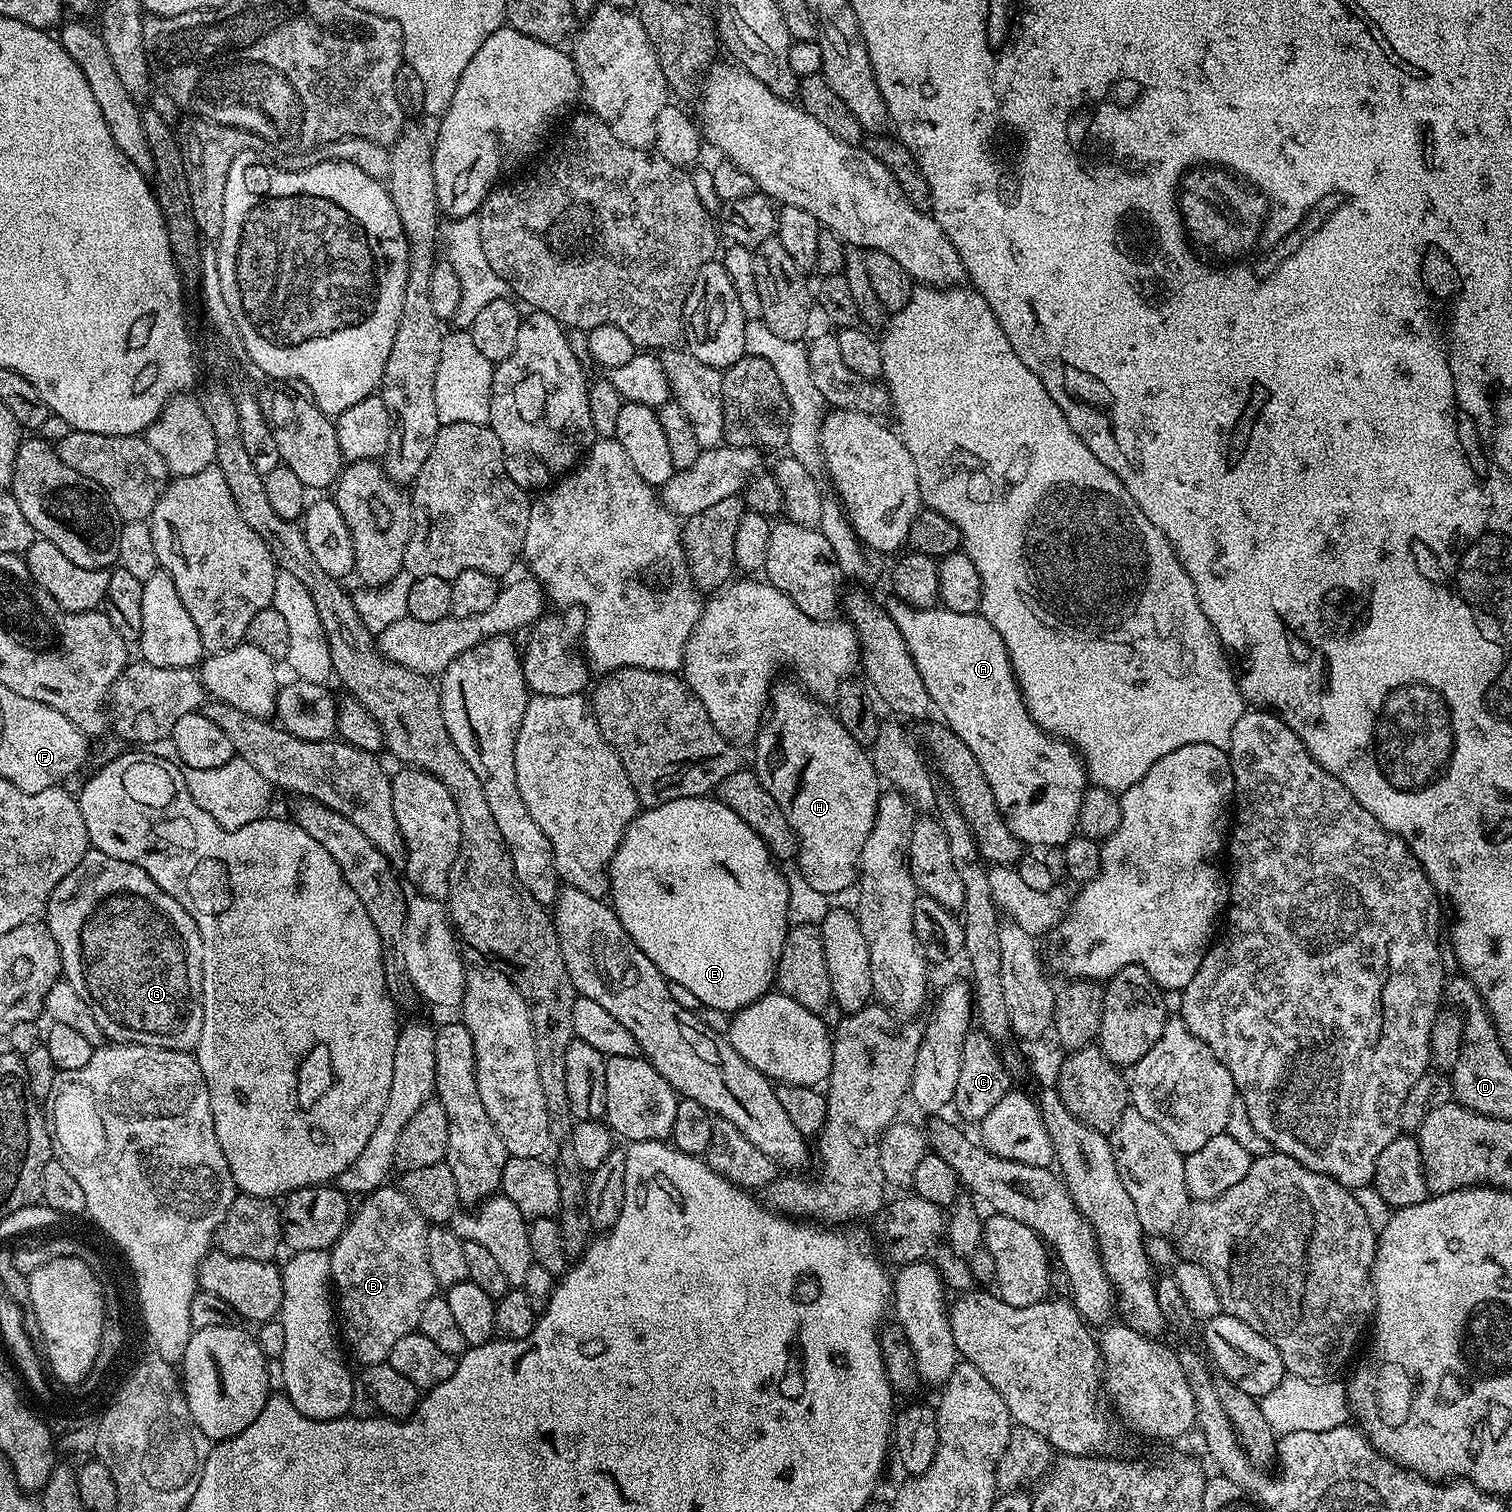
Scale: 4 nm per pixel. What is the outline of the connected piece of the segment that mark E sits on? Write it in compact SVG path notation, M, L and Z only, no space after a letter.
M678 798L657 808L644 808L637 812L608 868L608 883L610 906L622 922L626 934L630 934L630 938L638 946L638 950L642 950L642 954L646 954L646 958L650 958L650 962L658 966L658 970L668 981L673 980L686 986L705 1009L708 1007L716 1012L735 1014L740 1008L755 1002L759 996L765 996L773 987L778 958L782 958L782 946L786 942L786 934L790 927L788 887L784 881L784 873L769 852L767 844L764 844L762 838L758 838L758 834L754 834L754 830L750 830L750 826L746 826L746 822L742 822L742 818L738 818L738 814L734 814L734 810L730 810L730 806L726 806L719 798Z

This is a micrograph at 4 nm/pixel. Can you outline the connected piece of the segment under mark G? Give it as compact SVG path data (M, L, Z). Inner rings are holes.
M89 850L82 858L82 862L78 862L78 866L74 866L74 870L70 870L70 874L66 874L66 878L62 878L62 882L58 882L58 886L50 894L46 909L46 923L60 951L63 979L68 980L70 986L78 990L78 994L82 994L82 998L90 1006L94 1022L98 1022L98 1026L104 1031L109 1041L118 1044L145 1044L151 1048L169 1048L179 1052L195 1049L202 1034L202 1014L204 1013L202 938L198 934L198 926L194 918L190 918L190 914L186 914L184 907L174 898L170 898L170 894L166 894L166 890L162 890L158 882L154 882L154 878L146 874L146 870L142 870L142 866L122 862L110 854Z

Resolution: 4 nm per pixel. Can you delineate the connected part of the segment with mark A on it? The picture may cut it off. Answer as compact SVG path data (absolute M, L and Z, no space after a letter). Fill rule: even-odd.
M898 599L889 600L886 604L888 617L898 626L914 658L914 666L918 666L918 674L922 674L930 698L934 698L937 713L943 723L952 728L966 746L970 746L970 754L978 758L978 766L982 766L982 774L986 774L986 782L992 787L1006 826L1010 826L1024 846L1045 844L1052 848L1055 844L1067 844L1077 835L1084 790L1090 784L1084 761L1073 745L1049 736L1028 713L1002 634L998 634L984 616L975 612L954 614L954 610L943 606L911 608Z

